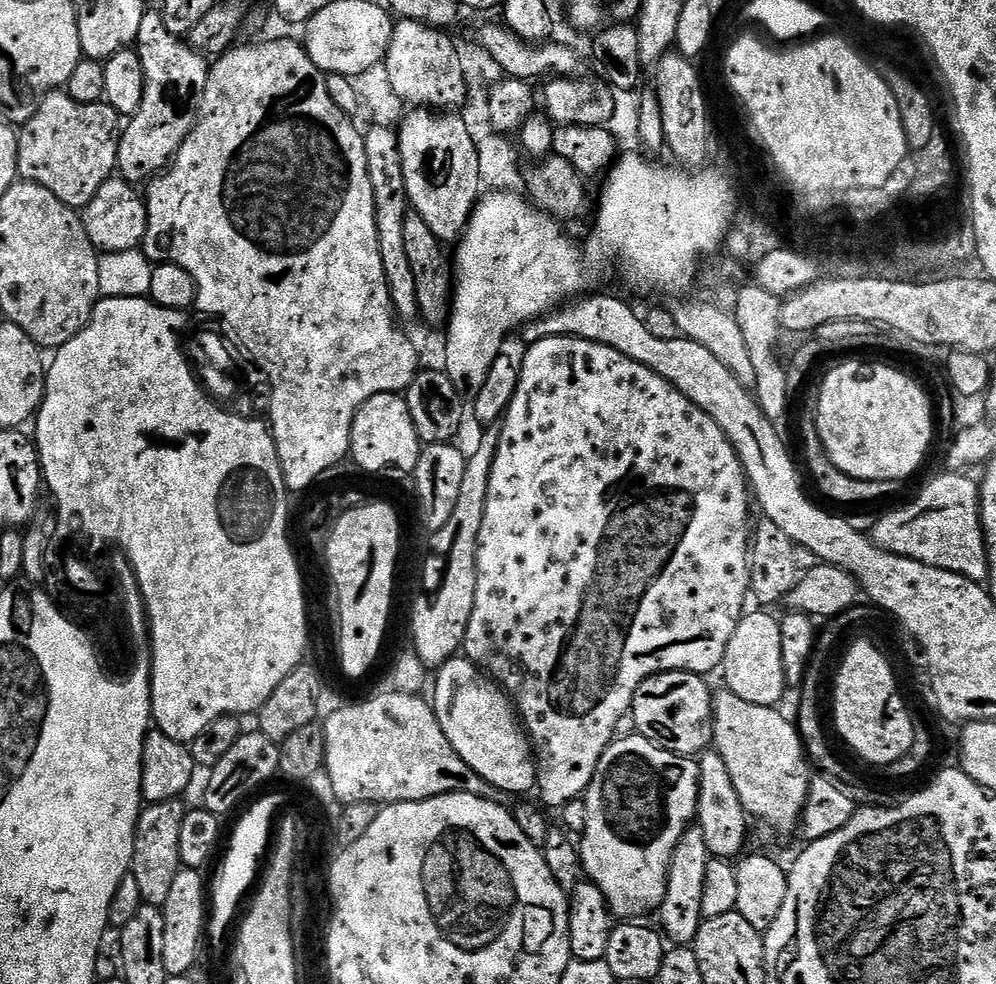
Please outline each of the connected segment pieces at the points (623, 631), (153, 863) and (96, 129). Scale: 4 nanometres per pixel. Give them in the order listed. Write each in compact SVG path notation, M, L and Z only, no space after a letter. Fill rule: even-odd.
M547 336L544 340L527 345L526 351L528 353L525 354L524 361L521 359L518 364L520 370L518 386L514 390L514 398L510 402L510 406L504 411L504 418L500 424L498 450L494 454L494 468L490 470L490 488L486 490L486 504L485 509L482 510L482 522L478 530L474 610L470 614L470 622L466 626L462 652L470 663L476 665L485 676L495 680L497 685L508 693L519 719L524 725L524 731L527 732L528 738L532 742L532 751L536 761L536 788L538 793L540 792L540 800L555 810L560 810L571 800L581 799L584 791L590 786L590 782L594 778L594 770L598 766L602 754L617 735L616 727L619 726L620 719L623 716L625 719L632 711L632 699L642 681L649 680L651 676L659 676L661 672L709 674L708 672L714 671L715 668L717 671L723 665L724 655L730 646L730 638L745 615L744 603L749 603L750 600L748 587L750 582L750 570L748 569L750 489L744 474L744 467L740 465L740 459L734 446L728 441L724 431L714 422L714 418L710 418L710 414L706 414L698 406L694 406L694 402L690 402L690 398L686 398L686 394L682 394L677 388L672 388L670 382L666 382L666 378L662 378L658 374L654 374L654 370L642 366L642 362L634 362L634 358L626 358L626 354L618 354L618 350L610 350L610 346L602 346L598 342L589 340L579 340L573 336Z
M177 798L148 804L141 811L136 823L130 872L138 882L139 893L147 907L163 909L166 898L170 898L170 886L174 886L174 878L182 871L178 854L178 837L186 811L184 802L183 799Z
M67 91L49 92L38 110L18 132L18 176L37 184L66 206L83 210L102 182L113 179L120 145L122 117L103 102L74 102Z

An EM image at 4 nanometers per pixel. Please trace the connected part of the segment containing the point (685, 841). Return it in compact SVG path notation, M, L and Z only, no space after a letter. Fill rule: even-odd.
M690 826L684 831L684 836L672 855L666 894L658 909L661 924L659 927L673 945L691 945L696 939L700 925L705 921L702 914L702 885L706 880L706 866L709 859L710 853L702 838L702 830L699 826Z

